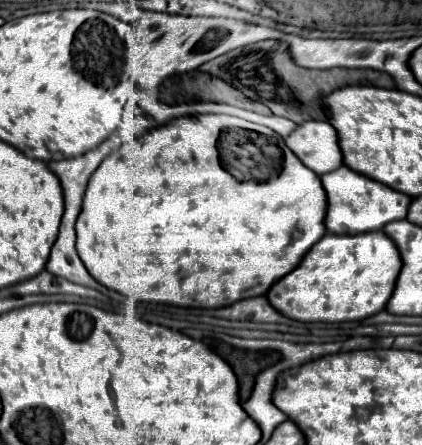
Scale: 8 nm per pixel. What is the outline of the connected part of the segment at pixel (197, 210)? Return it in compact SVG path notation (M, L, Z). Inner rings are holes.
M193 115L193 117L179 117L179 119L175 119L175 121L167 123L167 125L161 125L161 127L157 127L157 129L151 129L149 133L145 133L143 137L139 137L137 141L133 141L133 143L129 143L129 145L123 145L119 151L111 153L111 155L97 167L97 173L93 173L93 177L89 179L89 185L87 185L87 191L85 191L85 199L83 199L83 209L81 209L79 219L77 219L77 225L75 225L75 231L77 231L77 253L79 253L81 261L85 263L87 271L89 271L101 285L105 285L107 289L119 291L119 293L123 293L125 297L131 297L131 299L135 299L135 301L151 301L151 299L153 299L155 303L167 303L167 305L177 305L177 307L207 307L207 309L211 309L211 307L225 307L225 305L231 305L231 303L249 299L249 297L265 295L265 293L271 289L273 283L277 283L281 277L285 277L287 273L291 273L291 271L301 263L301 259L305 257L305 253L307 253L307 251L325 235L325 223L323 223L323 221L325 221L325 209L327 209L325 189L323 189L323 185L321 185L319 175L313 173L309 167L305 167L305 165L295 157L295 153L285 145L283 137L277 135L275 131L271 131L271 129L267 129L267 127L263 127L263 125L249 123L249 121L239 119L239 117L229 117L229 115ZM223 131L249 131L249 133L253 133L253 153L251 153L245 161L243 161L243 157L241 157L243 167L237 169L237 173L233 173L233 175L231 175L229 169L221 163L219 137L221 137Z

